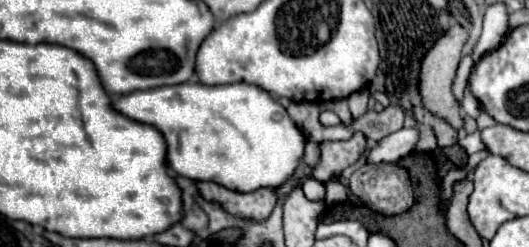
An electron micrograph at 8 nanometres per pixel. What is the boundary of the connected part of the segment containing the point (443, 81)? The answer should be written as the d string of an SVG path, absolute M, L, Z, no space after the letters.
M454 23L446 31L446 35L442 35L436 41L436 45L428 51L428 55L422 61L422 69L420 69L420 95L424 99L426 109L430 109L432 113L444 117L452 125L464 125L462 107L460 107L458 99L452 93L452 85L454 85L456 69L458 69L460 59L462 59L462 47L464 47L466 41L468 41L468 31L460 23Z

